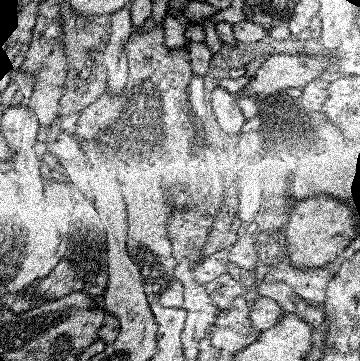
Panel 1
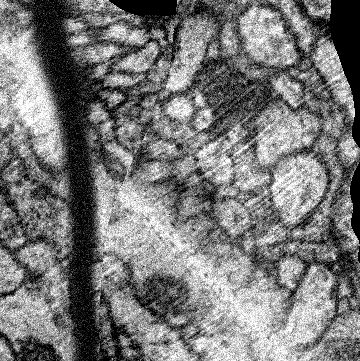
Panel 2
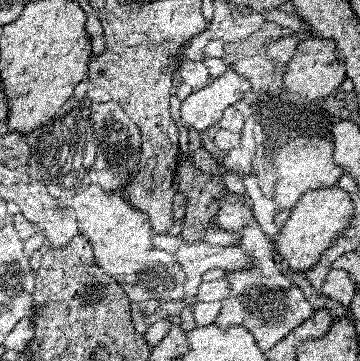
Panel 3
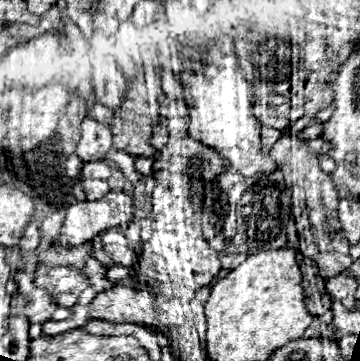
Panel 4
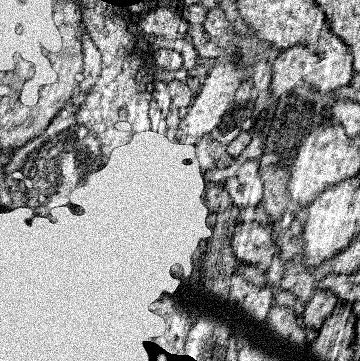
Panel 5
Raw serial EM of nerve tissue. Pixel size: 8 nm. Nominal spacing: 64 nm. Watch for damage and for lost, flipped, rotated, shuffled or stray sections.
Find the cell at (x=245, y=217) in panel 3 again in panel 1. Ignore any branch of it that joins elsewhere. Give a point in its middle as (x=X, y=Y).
(x=243, y=253)

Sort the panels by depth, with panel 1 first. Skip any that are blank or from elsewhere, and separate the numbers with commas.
1, 2, 5, 4, 3

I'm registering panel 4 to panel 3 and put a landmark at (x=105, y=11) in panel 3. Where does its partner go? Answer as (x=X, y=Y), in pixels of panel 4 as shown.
(x=189, y=334)

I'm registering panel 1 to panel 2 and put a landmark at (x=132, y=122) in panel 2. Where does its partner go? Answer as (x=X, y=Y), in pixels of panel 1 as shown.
(x=217, y=81)

